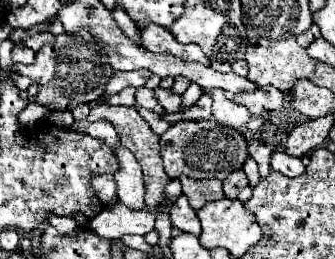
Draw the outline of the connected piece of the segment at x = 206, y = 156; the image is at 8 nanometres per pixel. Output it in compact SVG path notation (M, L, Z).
M178 121L160 137L160 153L164 159L164 171L170 179L188 175L192 179L220 179L224 181L232 171L240 169L248 159L246 139L218 123L210 121Z

